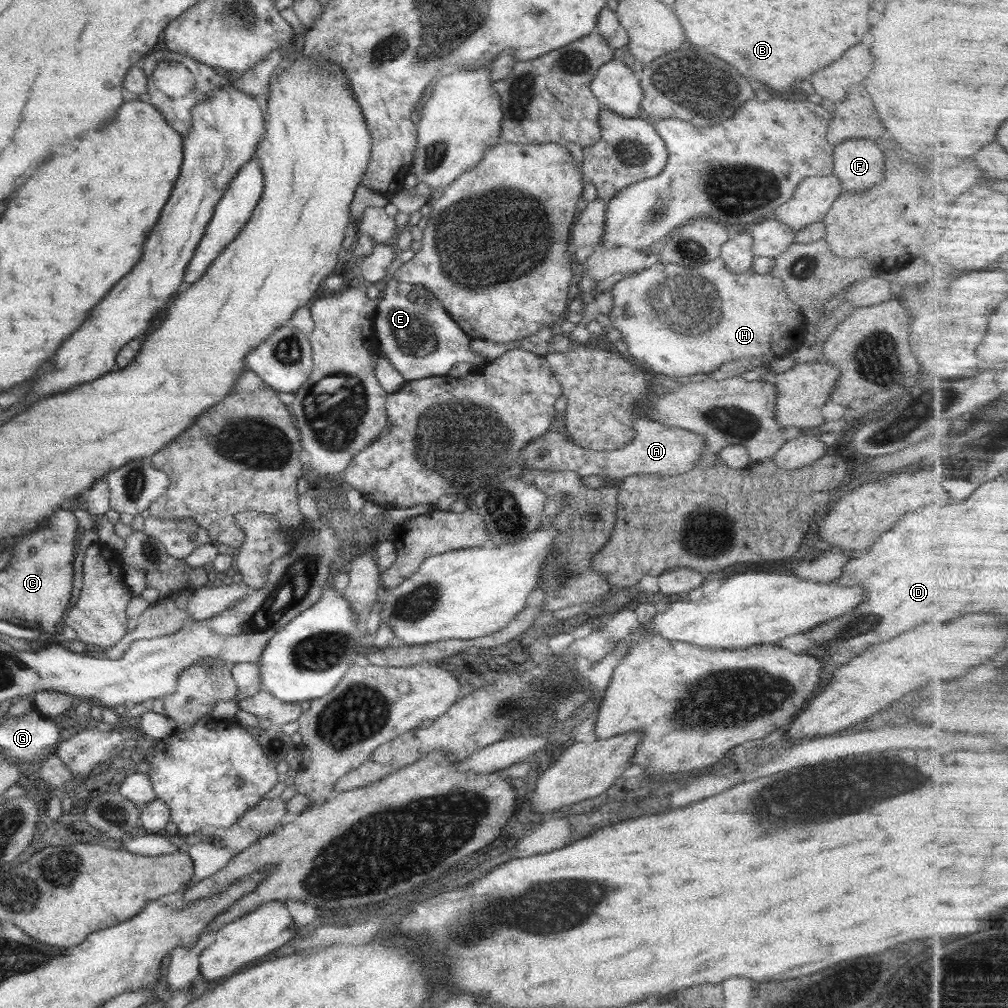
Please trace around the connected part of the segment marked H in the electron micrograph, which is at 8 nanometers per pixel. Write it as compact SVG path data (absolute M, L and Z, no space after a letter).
M716 258L694 268L658 261L658 263L652 265L650 268L641 270L638 273L627 274L623 279L616 282L612 287L612 296L614 296L614 304L610 319L614 325L612 328L618 330L622 335L620 340L624 340L628 348L630 348L630 354L634 358L642 358L642 362L646 362L654 372L666 374L666 376L709 374L718 370L722 364L729 361L736 362L737 359L745 360L746 358L758 356L783 357L797 351L800 346L808 343L807 328L809 326L806 323L806 318L802 316L801 308L788 300L782 280L770 273L765 273L764 275L756 273L752 267L742 273L732 272L721 258Z

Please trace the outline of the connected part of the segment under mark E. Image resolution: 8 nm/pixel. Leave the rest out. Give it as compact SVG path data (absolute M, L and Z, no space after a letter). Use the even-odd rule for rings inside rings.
M391 279L384 296L376 301L374 331L385 359L405 381L444 376L457 363L472 364L474 370L484 367L486 357L474 353L472 339L452 320L437 296L423 285Z

